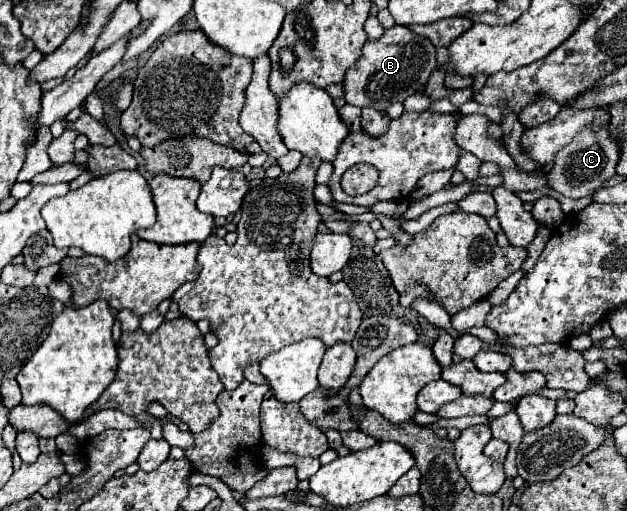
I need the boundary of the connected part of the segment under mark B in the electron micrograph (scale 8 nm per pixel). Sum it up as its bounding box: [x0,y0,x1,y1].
[346,26,436,110]

